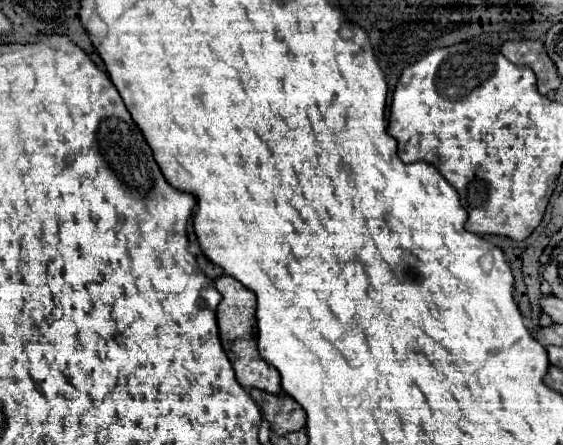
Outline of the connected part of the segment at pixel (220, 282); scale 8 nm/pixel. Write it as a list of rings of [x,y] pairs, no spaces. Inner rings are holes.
[[[220,275],[214,281],[214,287],[222,293],[222,301],[218,305],[218,329],[220,329],[220,341],[222,341],[222,349],[226,351],[234,371],[236,371],[236,379],[242,387],[256,387],[268,393],[282,393],[280,389],[280,375],[278,371],[268,365],[256,347],[256,295],[246,289],[244,285],[240,285],[234,277],[228,275]]]

